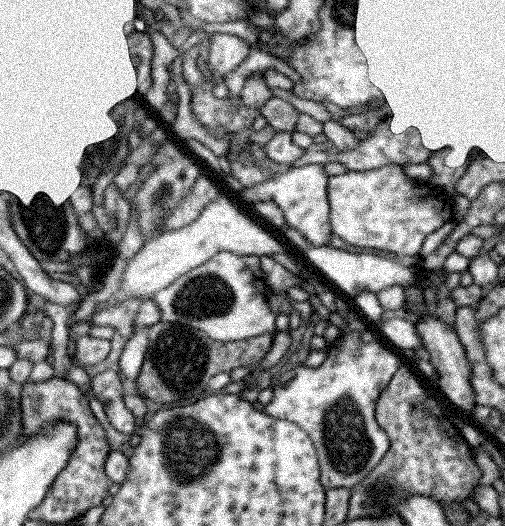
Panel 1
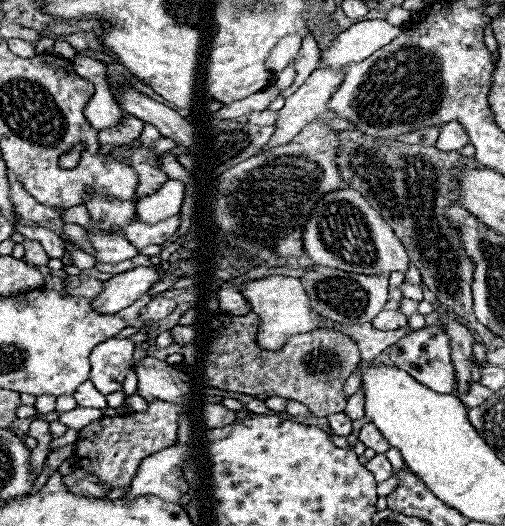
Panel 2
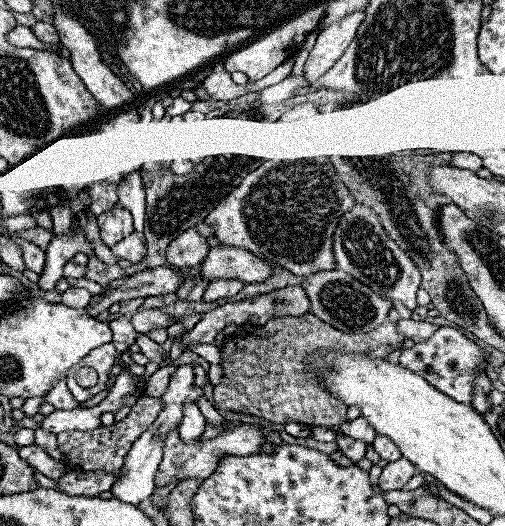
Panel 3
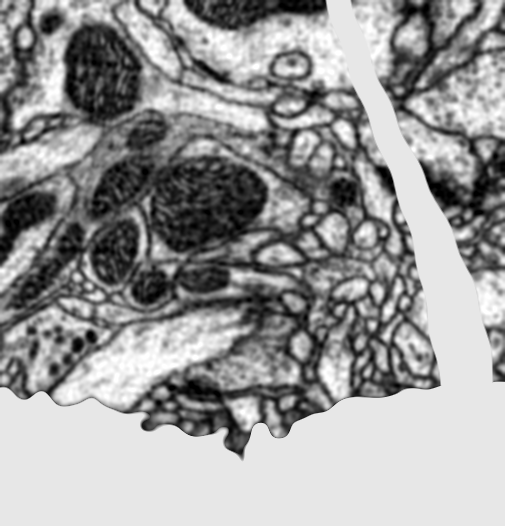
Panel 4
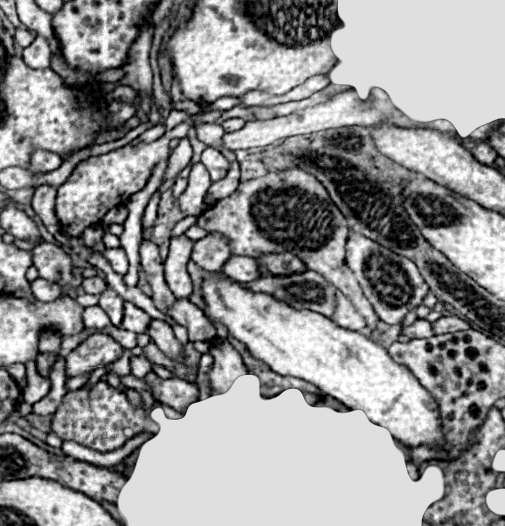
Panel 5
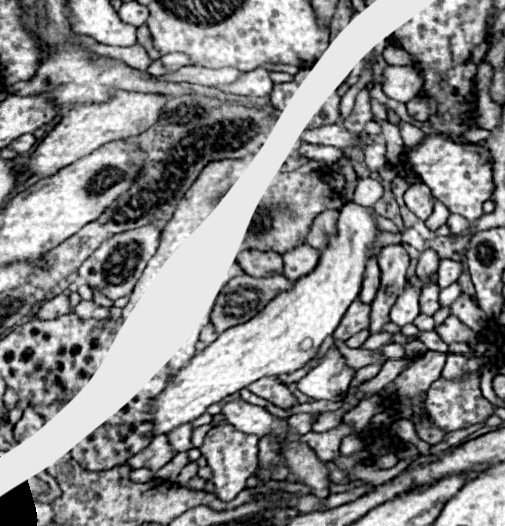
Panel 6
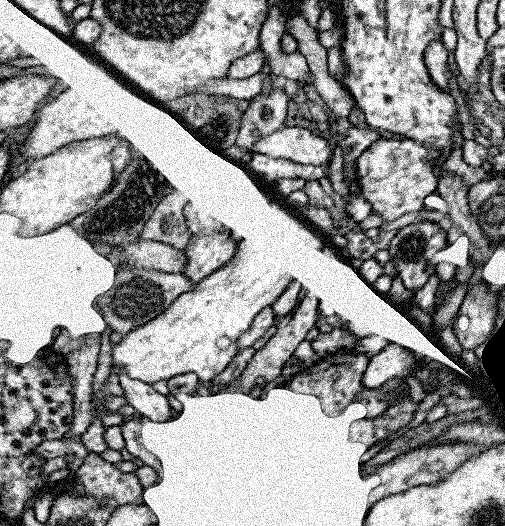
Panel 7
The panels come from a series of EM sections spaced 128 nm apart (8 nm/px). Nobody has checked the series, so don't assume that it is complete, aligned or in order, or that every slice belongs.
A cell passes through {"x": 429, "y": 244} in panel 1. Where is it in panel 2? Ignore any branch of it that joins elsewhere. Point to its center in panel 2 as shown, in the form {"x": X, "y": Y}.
{"x": 75, "y": 233}

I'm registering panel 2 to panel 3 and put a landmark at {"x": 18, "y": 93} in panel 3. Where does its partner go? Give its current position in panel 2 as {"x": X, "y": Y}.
{"x": 27, "y": 102}

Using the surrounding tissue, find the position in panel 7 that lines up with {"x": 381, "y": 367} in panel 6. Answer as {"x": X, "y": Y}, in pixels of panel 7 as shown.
{"x": 296, "y": 373}

